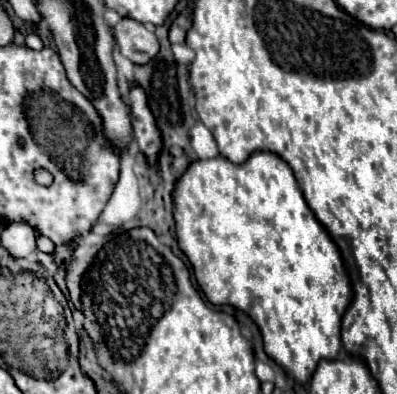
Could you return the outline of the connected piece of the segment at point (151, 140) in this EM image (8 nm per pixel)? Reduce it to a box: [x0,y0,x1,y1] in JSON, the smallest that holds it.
[128,88,158,160]

